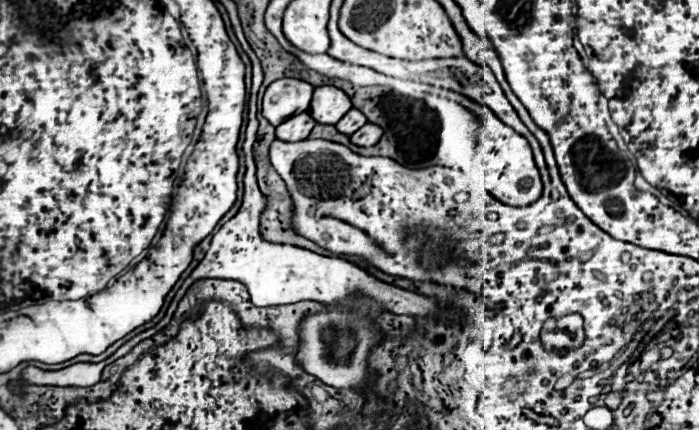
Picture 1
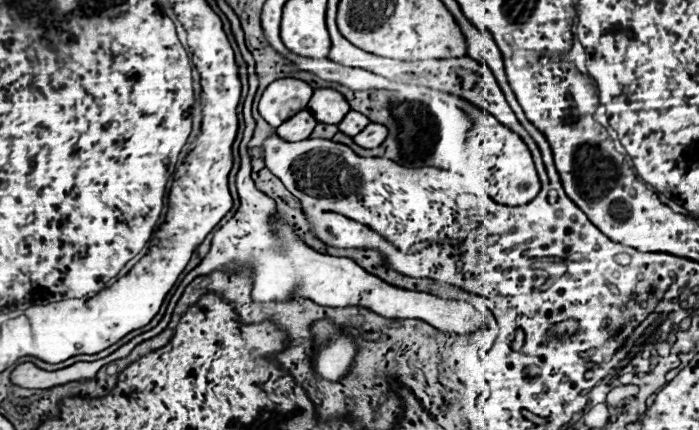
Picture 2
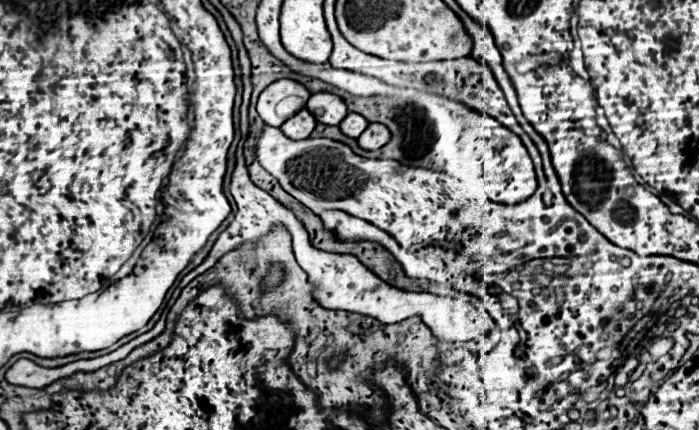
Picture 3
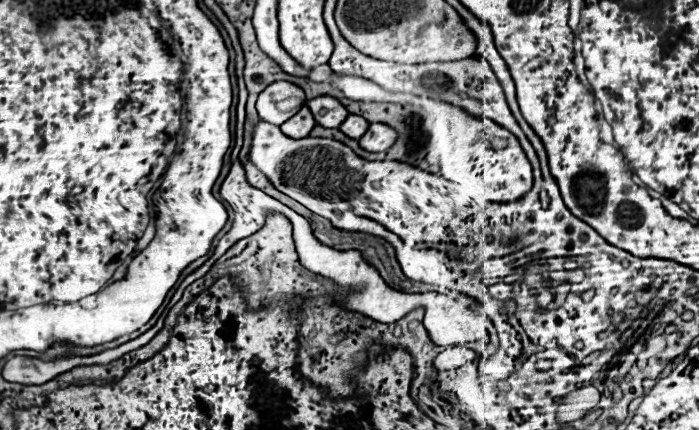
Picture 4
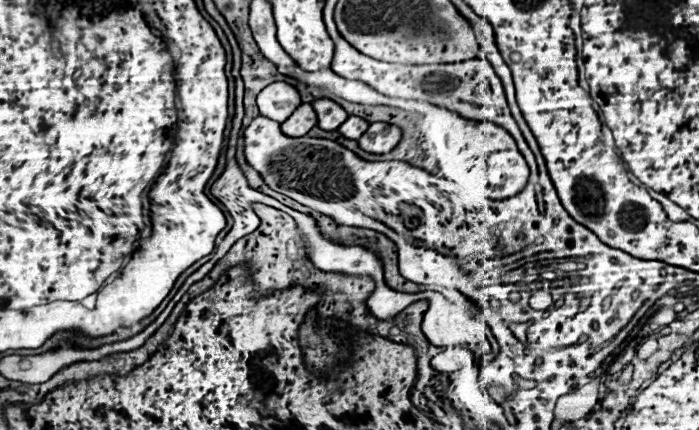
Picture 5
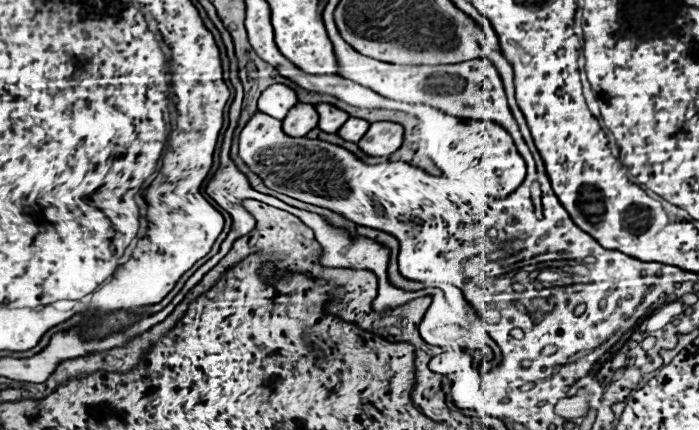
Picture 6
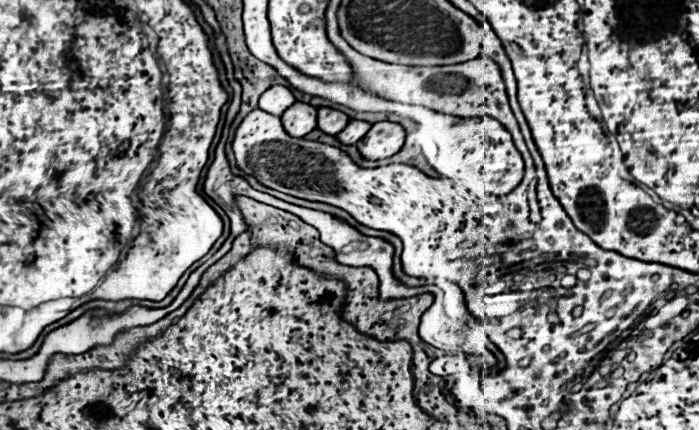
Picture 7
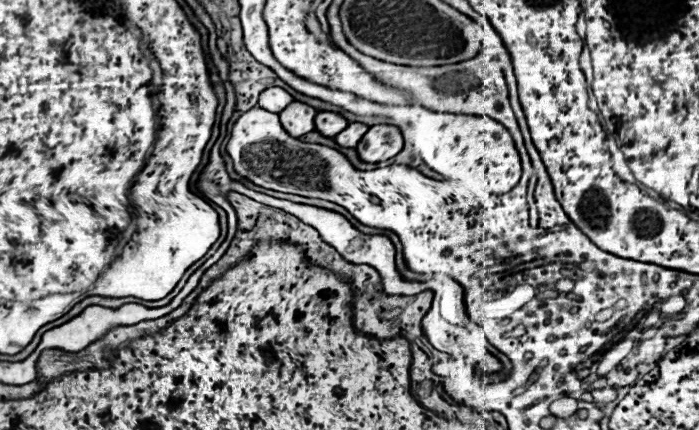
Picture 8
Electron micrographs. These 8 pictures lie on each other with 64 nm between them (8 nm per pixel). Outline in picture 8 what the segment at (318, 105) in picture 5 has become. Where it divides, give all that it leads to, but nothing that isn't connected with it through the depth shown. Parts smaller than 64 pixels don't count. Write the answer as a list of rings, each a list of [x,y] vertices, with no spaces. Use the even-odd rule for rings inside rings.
[[[318,112],[316,114],[316,130],[328,138],[334,138],[348,126],[348,120],[336,112]]]

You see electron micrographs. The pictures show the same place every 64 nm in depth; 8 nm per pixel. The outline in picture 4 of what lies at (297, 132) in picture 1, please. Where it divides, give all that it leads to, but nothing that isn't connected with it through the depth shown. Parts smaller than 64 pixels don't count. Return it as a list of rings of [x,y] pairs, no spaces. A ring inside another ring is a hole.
[[[302,106],[300,112],[296,116],[292,116],[290,120],[286,120],[280,128],[286,136],[298,140],[298,138],[306,138],[314,126],[316,126],[316,120],[314,120],[312,112],[306,106]]]

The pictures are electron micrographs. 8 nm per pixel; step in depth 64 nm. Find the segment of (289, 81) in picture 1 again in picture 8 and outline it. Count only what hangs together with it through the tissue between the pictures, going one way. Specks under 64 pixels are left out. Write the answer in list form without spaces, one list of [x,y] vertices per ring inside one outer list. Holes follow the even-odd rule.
[[[272,86],[272,88],[266,88],[266,92],[260,94],[260,102],[258,106],[268,110],[268,112],[282,112],[282,108],[286,108],[290,102],[294,102],[294,98],[284,90],[284,88],[278,88],[278,86]]]

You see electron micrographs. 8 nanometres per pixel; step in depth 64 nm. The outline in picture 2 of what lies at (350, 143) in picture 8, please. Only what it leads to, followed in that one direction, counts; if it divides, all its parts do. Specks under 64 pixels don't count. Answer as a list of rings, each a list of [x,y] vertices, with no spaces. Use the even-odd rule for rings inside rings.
[[[350,110],[350,112],[346,114],[346,118],[338,124],[338,128],[340,128],[340,132],[344,132],[346,136],[356,136],[362,128],[366,128],[366,124],[370,124],[370,120],[366,120],[366,116]]]

